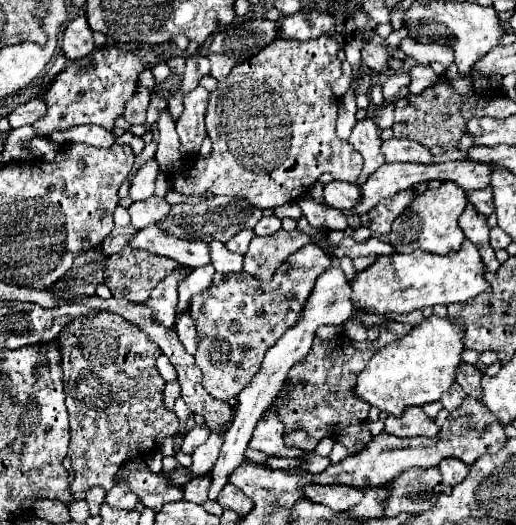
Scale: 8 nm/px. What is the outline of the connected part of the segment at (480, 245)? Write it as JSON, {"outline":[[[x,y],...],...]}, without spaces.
{"outline":[[[468,204],[466,210],[462,212],[462,216],[460,216],[460,228],[462,228],[464,236],[470,242],[474,242],[474,246],[478,248],[478,252],[480,252],[486,268],[490,272],[496,272],[500,268],[500,262],[496,260],[494,250],[492,250],[492,246],[488,242],[490,228],[486,224],[486,218],[482,214],[476,214],[476,208],[472,204]]]}

